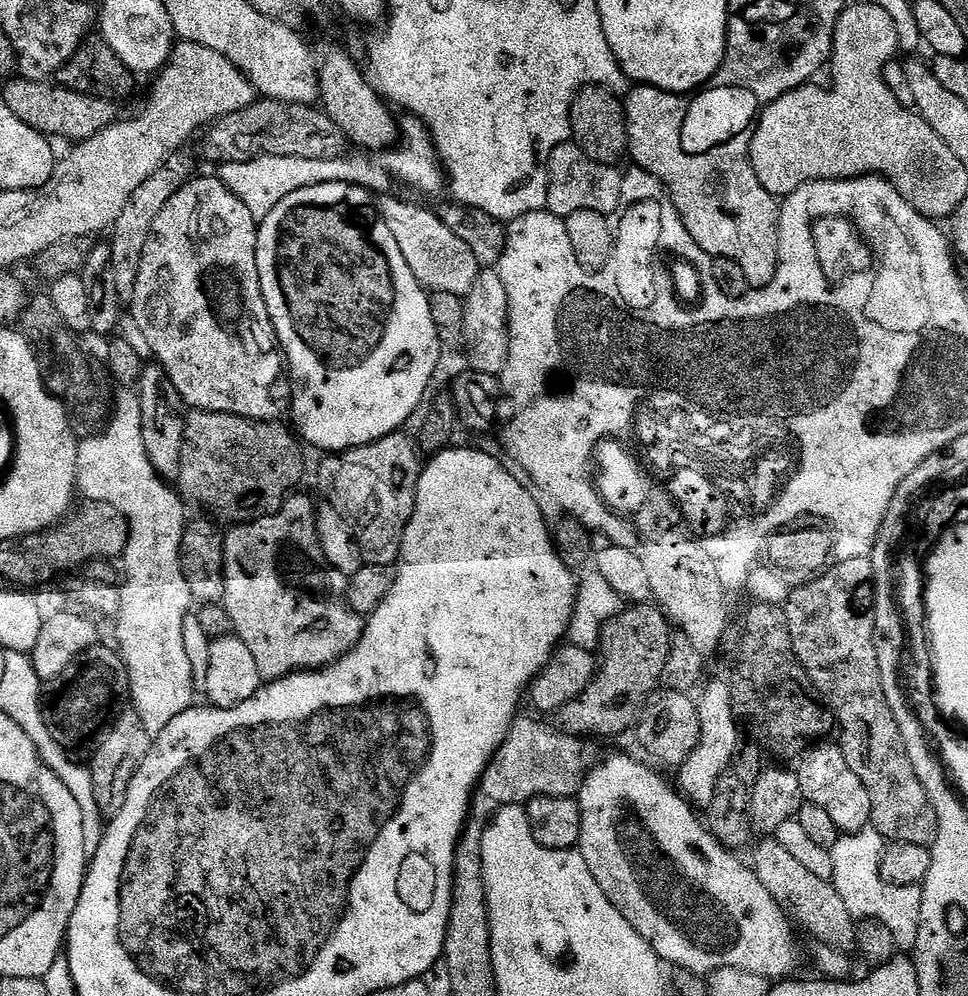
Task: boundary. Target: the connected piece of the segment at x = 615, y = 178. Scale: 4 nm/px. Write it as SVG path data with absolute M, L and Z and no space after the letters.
M574 142L559 144L552 150L548 159L548 207L547 211L566 218L578 214L578 210L594 210L612 214L620 208L622 182L624 181L619 167L594 162Z

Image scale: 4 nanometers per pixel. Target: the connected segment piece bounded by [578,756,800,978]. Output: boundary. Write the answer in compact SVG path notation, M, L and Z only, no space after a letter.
M612 756L597 768L587 769L578 789L578 851L596 885L665 965L676 964L672 966L697 974L733 968L769 978L791 977L800 952L792 937L794 924L788 913L770 898L751 867L735 860L735 855L696 821L695 814L688 812L689 805L673 792L646 765L628 756Z

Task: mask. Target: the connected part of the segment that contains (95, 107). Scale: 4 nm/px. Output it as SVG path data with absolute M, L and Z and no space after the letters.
M12 78L5 84L8 85L4 88L2 99L10 108L10 114L14 114L18 122L26 122L26 126L49 138L61 136L71 142L89 140L118 119L117 105L113 101L93 100L91 96L82 96L79 92L72 92L52 82Z

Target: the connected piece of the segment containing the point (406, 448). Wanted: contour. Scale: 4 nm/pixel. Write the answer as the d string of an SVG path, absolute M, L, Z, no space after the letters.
M404 434L383 436L361 448L329 455L320 464L320 488L352 530L365 565L387 569L397 563L400 538L416 504L417 449Z

